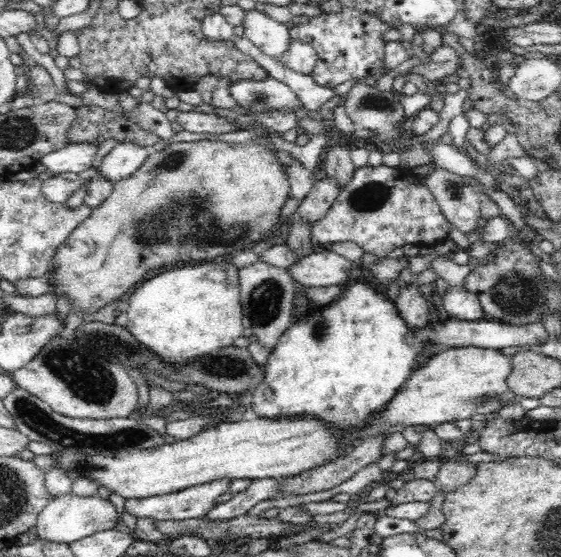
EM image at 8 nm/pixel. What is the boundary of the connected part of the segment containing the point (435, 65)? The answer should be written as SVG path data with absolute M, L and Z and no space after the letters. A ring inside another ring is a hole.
M443 44L430 53L428 62L414 66L413 71L422 75L425 80L435 83L439 79L447 79L448 76L461 72L462 58L453 47Z

